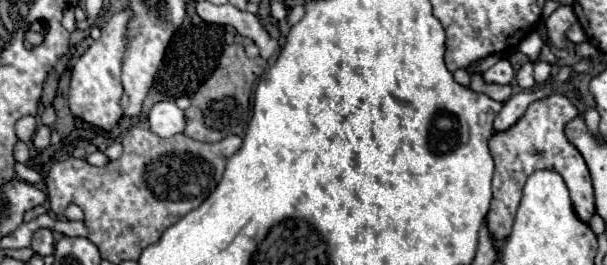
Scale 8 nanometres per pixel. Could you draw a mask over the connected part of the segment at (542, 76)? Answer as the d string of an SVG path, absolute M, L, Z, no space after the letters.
M539 60L539 62L535 62L535 72L533 72L533 76L535 76L535 80L537 80L537 84L539 86L543 86L549 78L551 78L551 64L549 62L543 62L543 60Z

